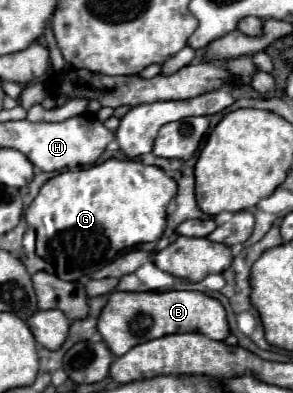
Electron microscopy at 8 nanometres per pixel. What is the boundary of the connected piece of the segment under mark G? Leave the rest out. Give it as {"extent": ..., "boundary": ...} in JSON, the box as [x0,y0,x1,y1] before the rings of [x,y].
{"extent":[26,159,176,281],"boundary":[[[108,159],[88,169],[64,171],[46,181],[36,199],[26,209],[26,223],[36,231],[36,255],[54,265],[64,281],[80,281],[80,275],[102,269],[120,251],[140,243],[156,241],[166,227],[166,205],[176,195],[176,181],[160,167],[144,165],[134,159]]]}

